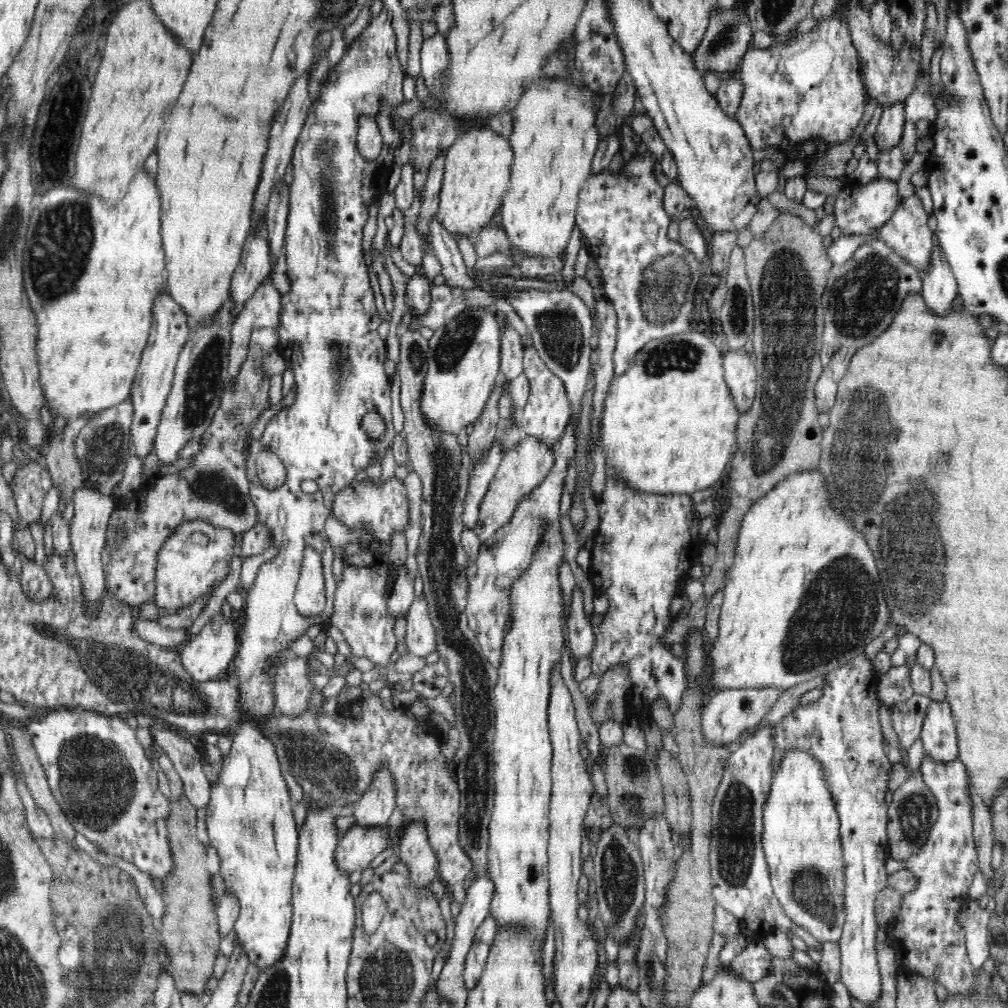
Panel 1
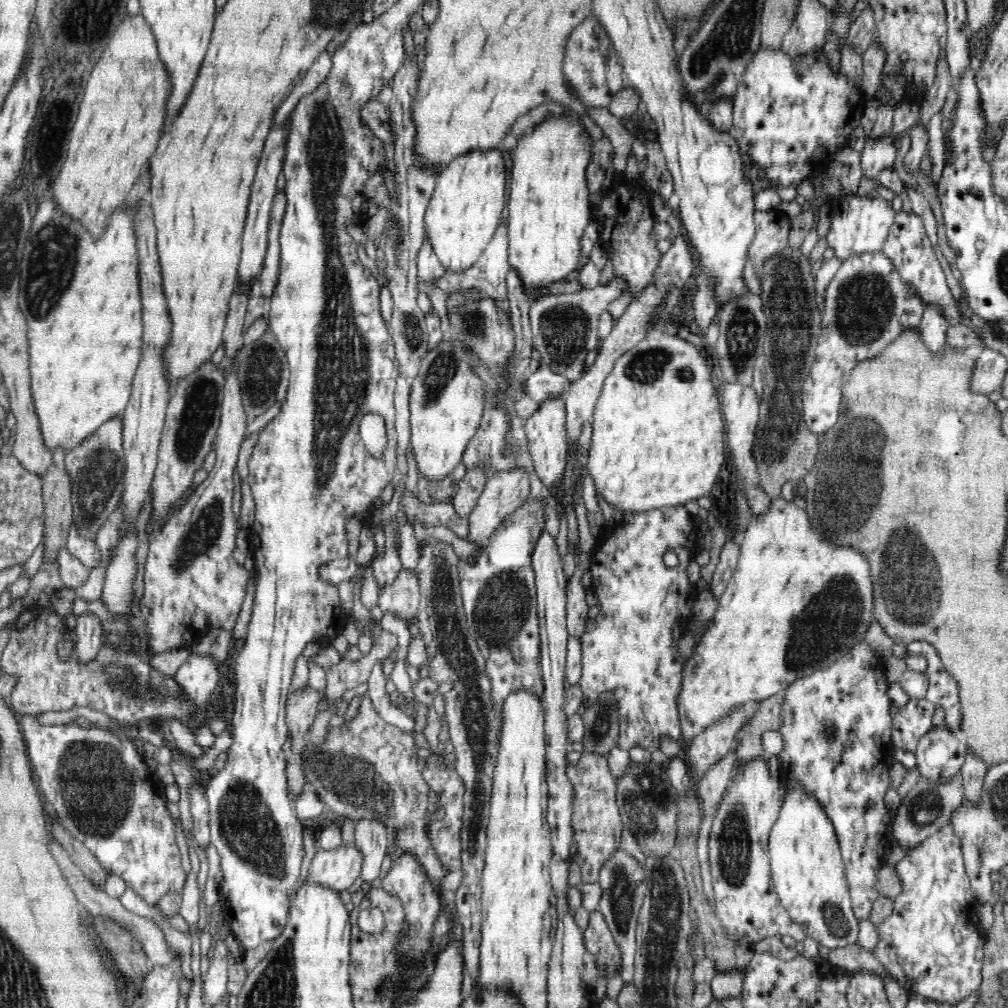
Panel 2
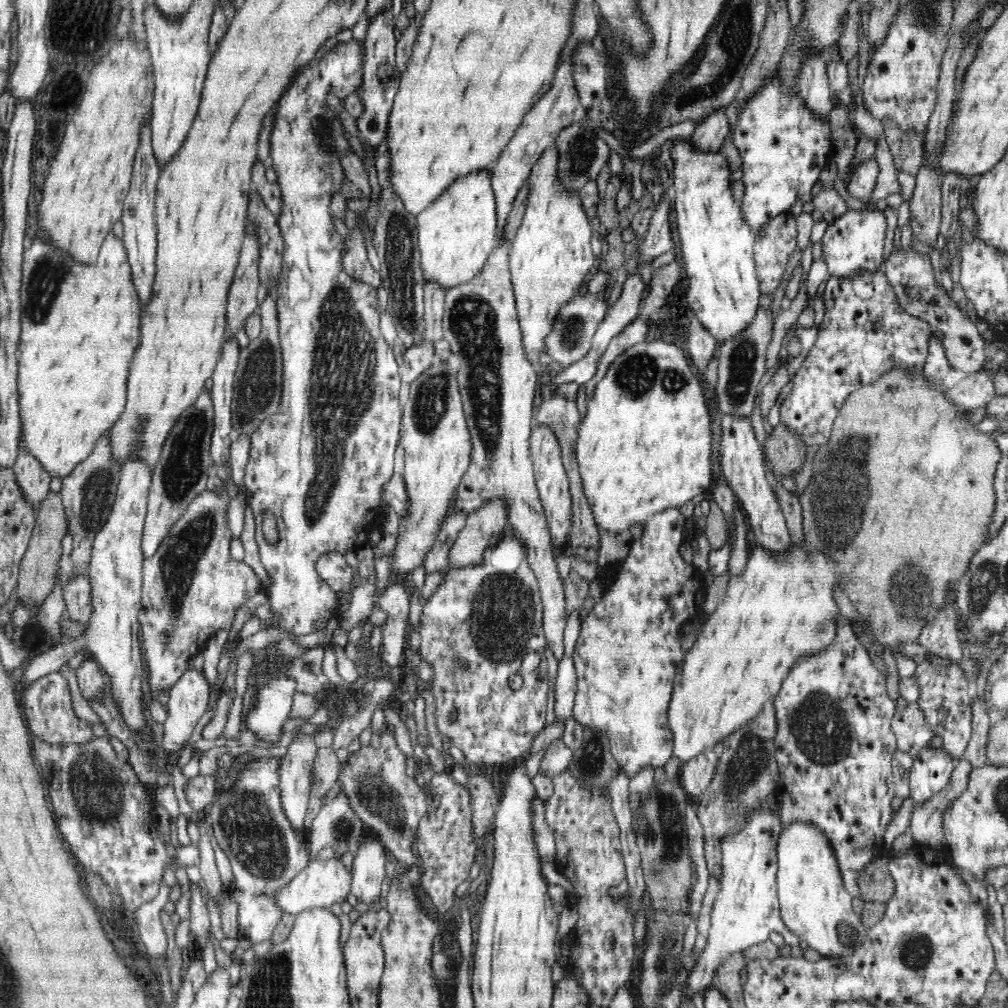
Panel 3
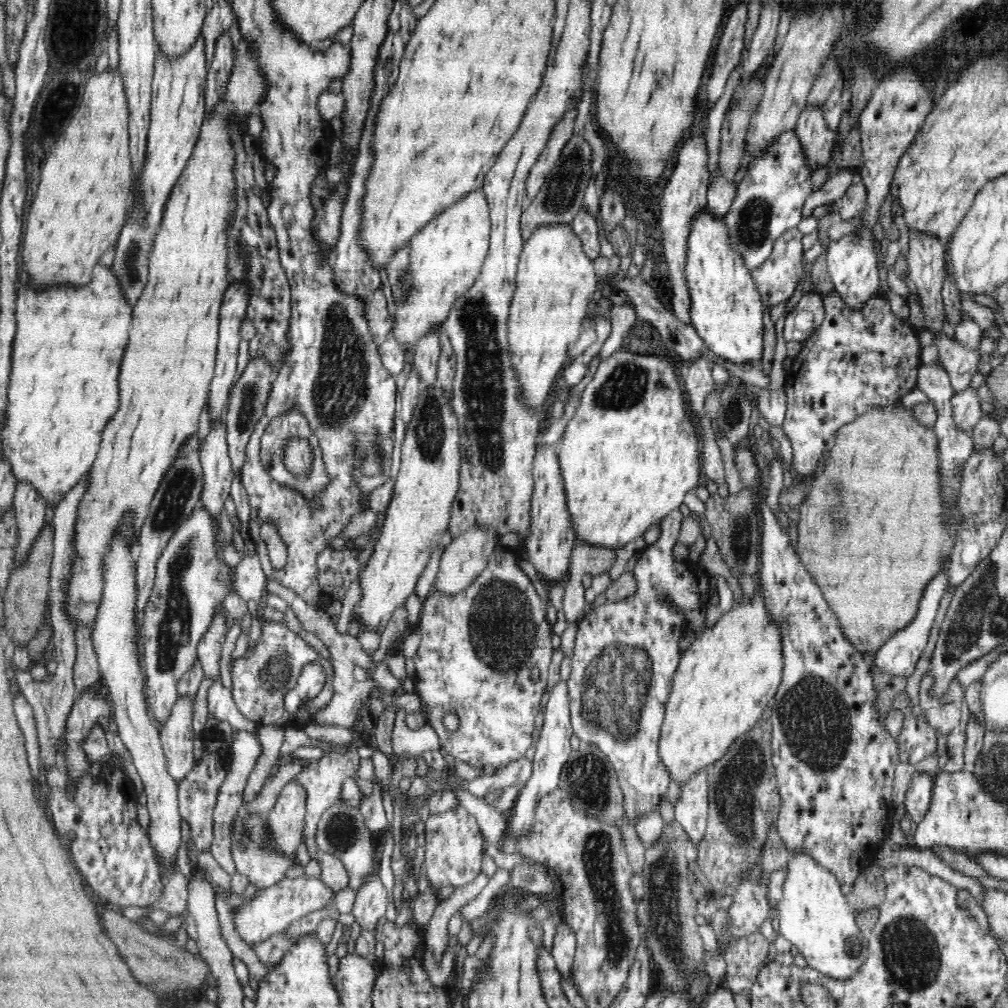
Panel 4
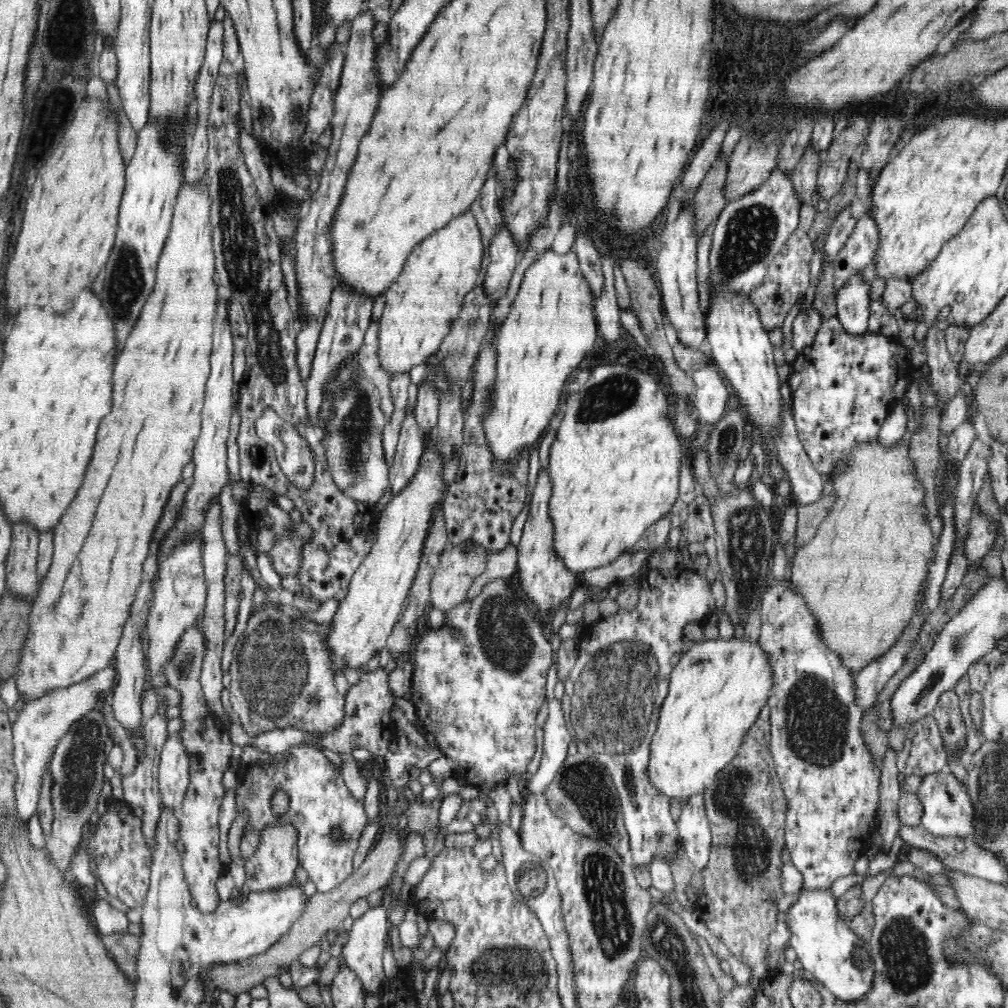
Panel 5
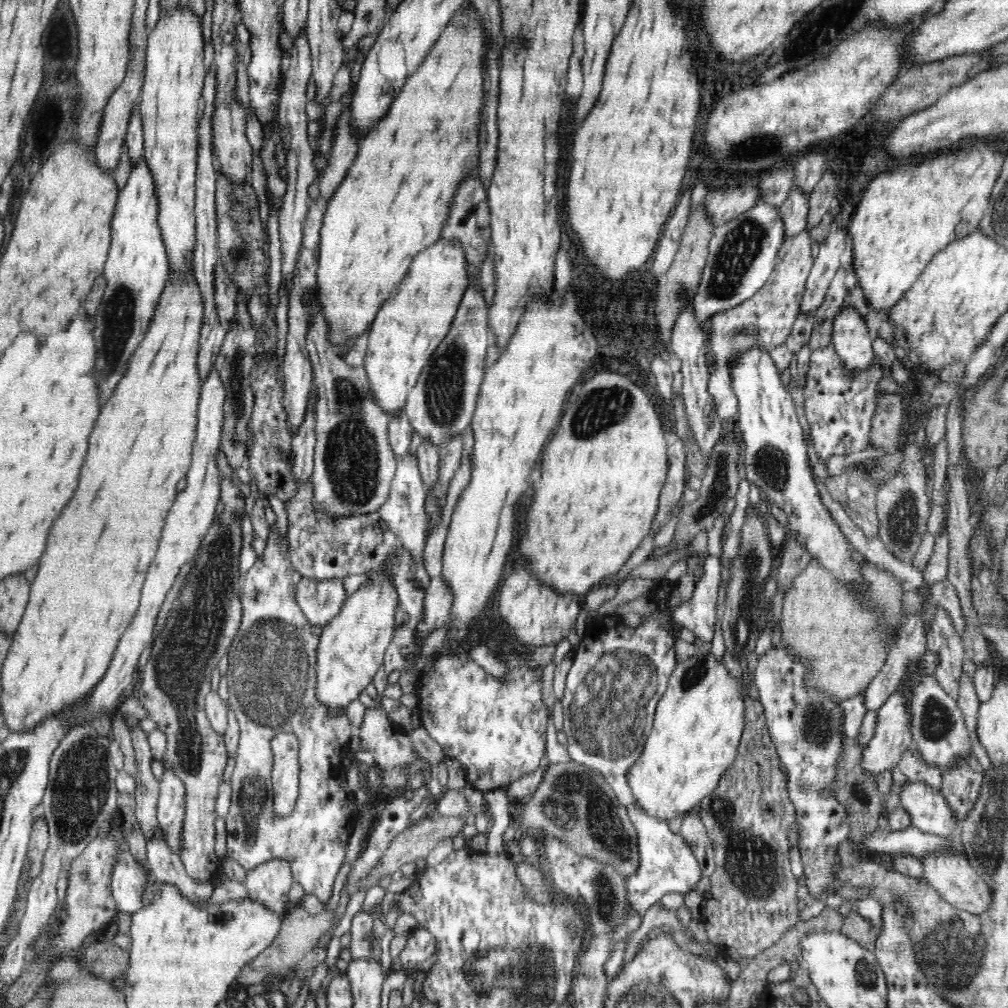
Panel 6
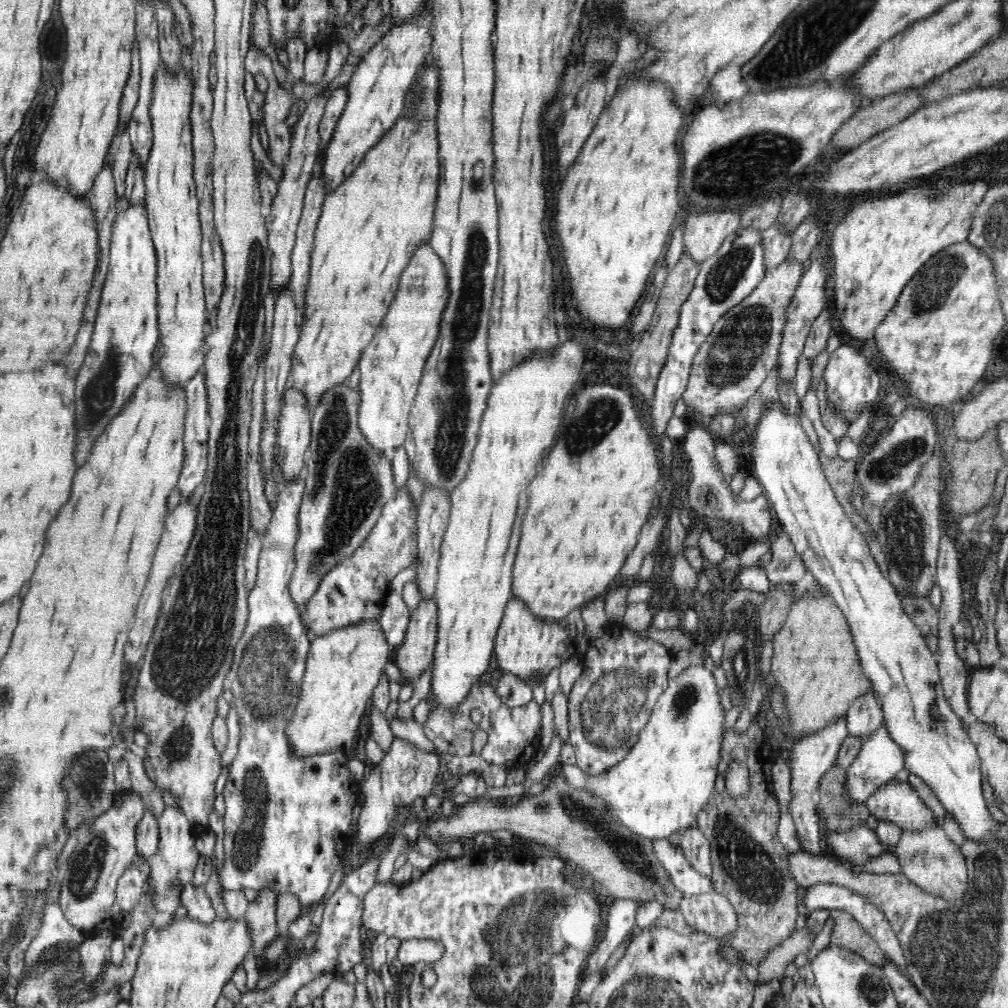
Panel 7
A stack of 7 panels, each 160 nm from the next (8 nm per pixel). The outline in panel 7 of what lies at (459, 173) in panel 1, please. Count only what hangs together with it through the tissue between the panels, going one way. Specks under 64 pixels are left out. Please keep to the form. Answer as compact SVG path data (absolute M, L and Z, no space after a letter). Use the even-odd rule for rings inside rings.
M428 241L420 244L420 248L414 252L414 256L399 278L398 285L396 295L392 298L392 304L385 314L384 322L380 323L376 336L364 348L358 362L361 374L358 384L358 389L360 389L358 427L364 433L364 439L368 439L369 446L374 447L380 455L388 455L389 457L399 446L406 443L410 411L416 398L424 366L430 352L432 352L436 338L438 338L442 312L448 304L448 273L444 268L444 261L440 259Z

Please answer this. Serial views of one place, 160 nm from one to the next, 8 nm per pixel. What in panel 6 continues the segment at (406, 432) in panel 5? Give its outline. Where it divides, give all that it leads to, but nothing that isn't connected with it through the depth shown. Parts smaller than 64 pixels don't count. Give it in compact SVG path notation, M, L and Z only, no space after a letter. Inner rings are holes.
M406 453L397 457L397 467L391 483L389 498L386 503L377 511L380 517L392 533L398 537L403 548L412 554L413 560L423 558L425 543L427 541L427 513L425 512L425 501L427 490L422 481L422 475L418 468L417 457L414 454Z

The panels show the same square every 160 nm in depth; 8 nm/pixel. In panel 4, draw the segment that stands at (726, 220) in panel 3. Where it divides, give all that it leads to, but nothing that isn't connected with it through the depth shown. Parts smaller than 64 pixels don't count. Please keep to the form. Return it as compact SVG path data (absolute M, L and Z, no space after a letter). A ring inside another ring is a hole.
M708 206L695 214L689 235L687 238L687 257L686 257L686 280L688 284L688 293L690 293L690 316L691 323L696 332L705 342L705 346L714 354L726 359L726 362L734 364L754 366L761 364L762 358L762 333L764 324L762 323L762 313L764 310L761 295L757 290L754 279L748 267L744 265L744 257L734 251L730 237L728 237L728 227L724 223L723 216L718 219L710 213Z

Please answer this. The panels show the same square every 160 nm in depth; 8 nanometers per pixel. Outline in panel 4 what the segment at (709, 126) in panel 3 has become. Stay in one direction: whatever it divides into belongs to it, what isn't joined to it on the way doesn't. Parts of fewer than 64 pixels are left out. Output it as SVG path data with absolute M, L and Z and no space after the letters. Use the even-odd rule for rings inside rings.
M691 136L677 152L676 164L664 188L660 205L660 230L662 231L662 248L665 263L668 267L669 279L672 282L671 306L672 312L686 323L691 323L690 293L686 280L685 266L687 257L687 238L691 222L707 202L707 188L709 187L708 148L703 136Z

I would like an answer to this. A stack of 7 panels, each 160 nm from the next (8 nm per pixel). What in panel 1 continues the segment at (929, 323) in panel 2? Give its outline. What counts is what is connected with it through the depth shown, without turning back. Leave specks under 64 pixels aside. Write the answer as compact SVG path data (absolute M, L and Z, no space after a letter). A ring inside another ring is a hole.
M935 243L929 260L929 269L921 276L923 299L936 314L948 314L958 293L958 284L940 244Z

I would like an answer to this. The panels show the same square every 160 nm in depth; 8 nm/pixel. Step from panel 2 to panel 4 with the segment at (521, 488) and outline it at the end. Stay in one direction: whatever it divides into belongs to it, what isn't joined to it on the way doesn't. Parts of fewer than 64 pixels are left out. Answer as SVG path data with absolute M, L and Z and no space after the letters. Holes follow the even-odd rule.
M475 526L459 537L454 537L442 552L433 590L440 591L444 595L457 595L459 592L464 592L488 565L488 557L498 544L499 537L496 535L485 526Z

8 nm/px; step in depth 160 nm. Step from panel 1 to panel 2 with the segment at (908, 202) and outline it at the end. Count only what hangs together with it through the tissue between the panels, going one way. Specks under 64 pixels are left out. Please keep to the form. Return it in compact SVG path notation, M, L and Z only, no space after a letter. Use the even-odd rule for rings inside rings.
M903 209L895 213L895 221L884 241L882 254L892 261L896 274L902 277L905 284L916 288L923 305L938 305L948 319L948 326L961 323L960 313L944 277L946 274L938 261L930 238L926 235L920 216L914 211L905 212Z

